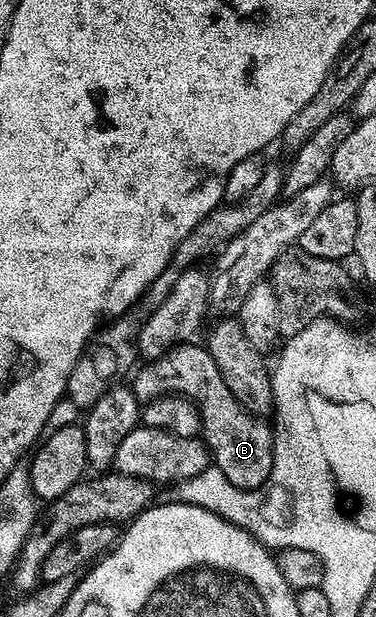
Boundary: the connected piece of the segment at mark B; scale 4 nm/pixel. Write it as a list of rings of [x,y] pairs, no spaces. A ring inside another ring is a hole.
[[[195,345],[174,346],[160,358],[144,361],[133,374],[135,399],[141,404],[148,404],[164,394],[177,394],[194,400],[202,417],[202,441],[207,443],[219,473],[237,488],[259,490],[266,482],[270,482],[271,469],[275,463],[272,427],[267,427],[257,418],[251,419],[250,412],[246,410],[248,407],[234,398],[233,392],[222,379],[208,347]]]

